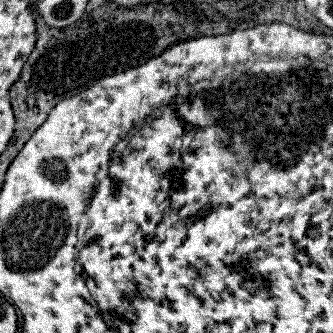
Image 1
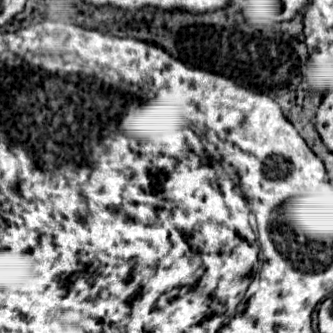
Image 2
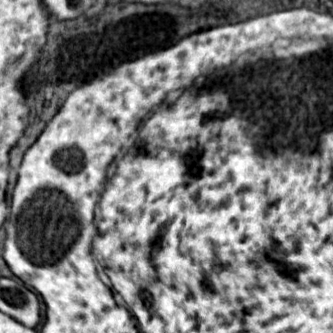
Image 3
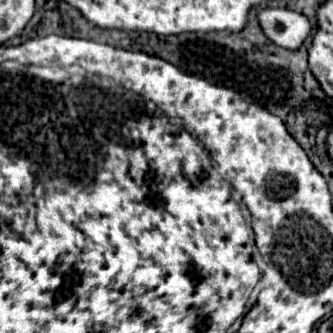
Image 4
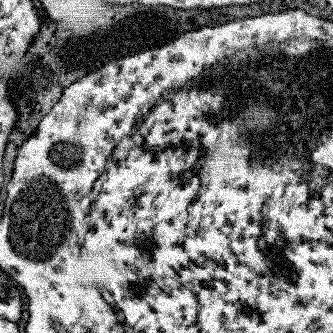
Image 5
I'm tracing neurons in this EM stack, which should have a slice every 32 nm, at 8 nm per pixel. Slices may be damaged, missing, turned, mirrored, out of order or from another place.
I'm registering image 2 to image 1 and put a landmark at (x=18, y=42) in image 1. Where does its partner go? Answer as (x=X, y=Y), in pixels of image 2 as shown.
(x=317, y=35)

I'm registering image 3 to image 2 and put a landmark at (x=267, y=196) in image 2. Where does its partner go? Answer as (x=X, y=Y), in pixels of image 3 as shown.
(x=81, y=190)

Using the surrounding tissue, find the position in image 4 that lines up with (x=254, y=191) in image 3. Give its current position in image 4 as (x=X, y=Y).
(x=97, y=219)

